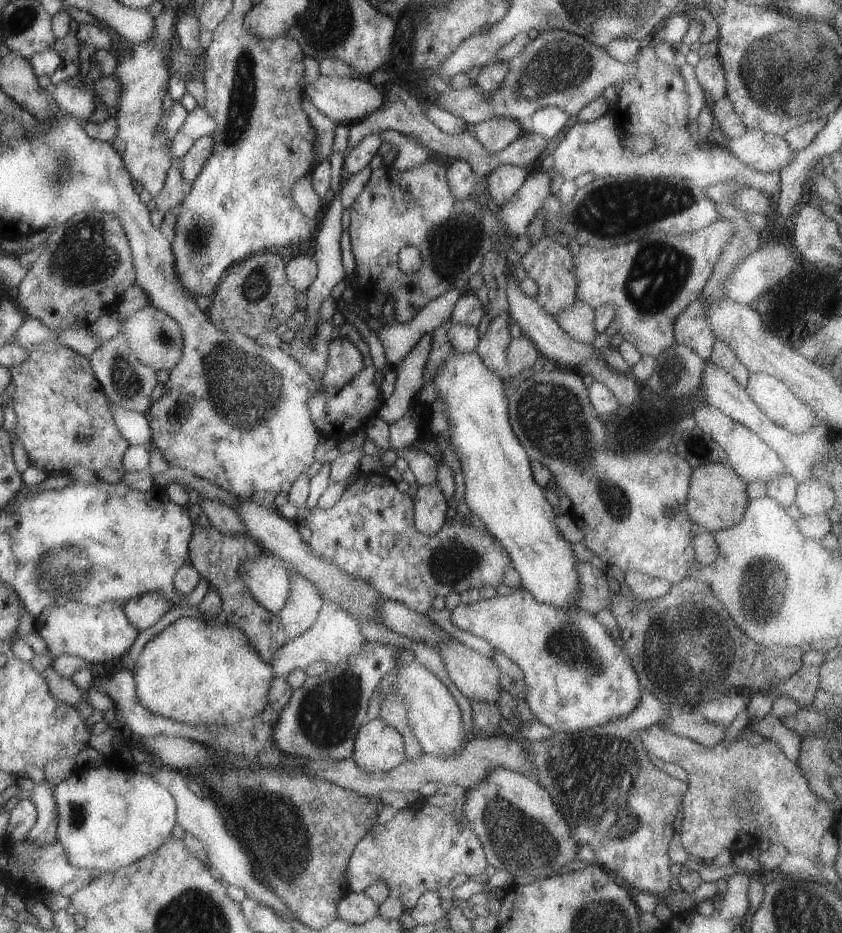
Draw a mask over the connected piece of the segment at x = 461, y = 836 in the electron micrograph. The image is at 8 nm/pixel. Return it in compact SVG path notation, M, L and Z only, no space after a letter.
M423 800L397 810L383 825L375 822L353 847L345 876L348 890L354 893L363 893L378 881L386 884L388 896L399 900L407 913L424 892L447 887L455 874L474 878L484 873L487 865L482 844L462 812L457 822L451 804L433 806Z

